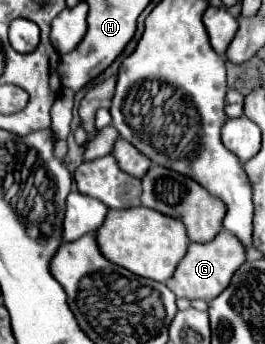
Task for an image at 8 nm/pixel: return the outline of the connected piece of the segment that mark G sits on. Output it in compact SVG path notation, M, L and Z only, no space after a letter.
M223 230L217 234L217 238L213 238L207 244L191 244L185 258L179 262L173 278L167 282L169 290L173 290L173 294L177 298L187 298L187 300L213 300L217 298L227 284L231 282L231 276L239 270L239 266L247 260L247 250L245 246L241 246L239 238L233 236L231 232Z

